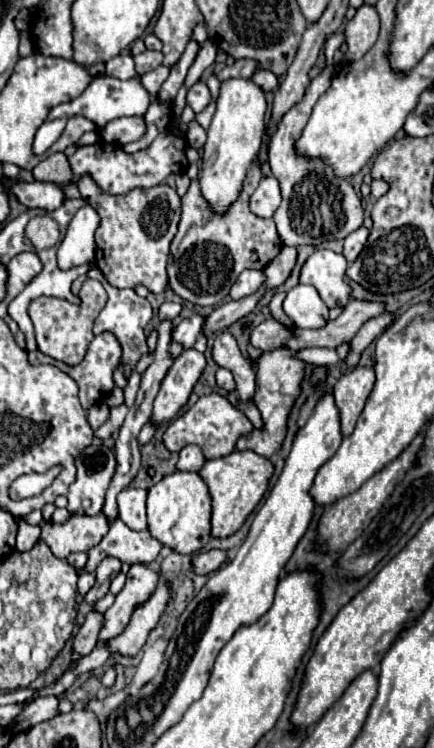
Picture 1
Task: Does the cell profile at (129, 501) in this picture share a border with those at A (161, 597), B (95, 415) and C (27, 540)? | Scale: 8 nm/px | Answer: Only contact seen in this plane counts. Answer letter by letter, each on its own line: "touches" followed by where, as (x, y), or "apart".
A: apart
B: apart
C: apart

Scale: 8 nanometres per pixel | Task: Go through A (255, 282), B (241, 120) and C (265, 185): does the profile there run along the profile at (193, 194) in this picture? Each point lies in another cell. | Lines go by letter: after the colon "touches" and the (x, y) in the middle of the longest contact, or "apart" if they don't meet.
A: touches (239, 275)
B: touches (231, 203)
C: touches (249, 205)

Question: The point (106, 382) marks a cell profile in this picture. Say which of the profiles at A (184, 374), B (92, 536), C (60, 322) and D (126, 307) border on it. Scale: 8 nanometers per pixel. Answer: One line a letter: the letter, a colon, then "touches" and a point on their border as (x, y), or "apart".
A: apart
B: apart
C: touches (78, 362)
D: touches (117, 342)

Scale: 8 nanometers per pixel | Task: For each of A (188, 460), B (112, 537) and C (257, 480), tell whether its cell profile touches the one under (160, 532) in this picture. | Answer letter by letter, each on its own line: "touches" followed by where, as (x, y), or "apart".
A: touches (186, 471)
B: touches (154, 538)
C: touches (211, 501)

